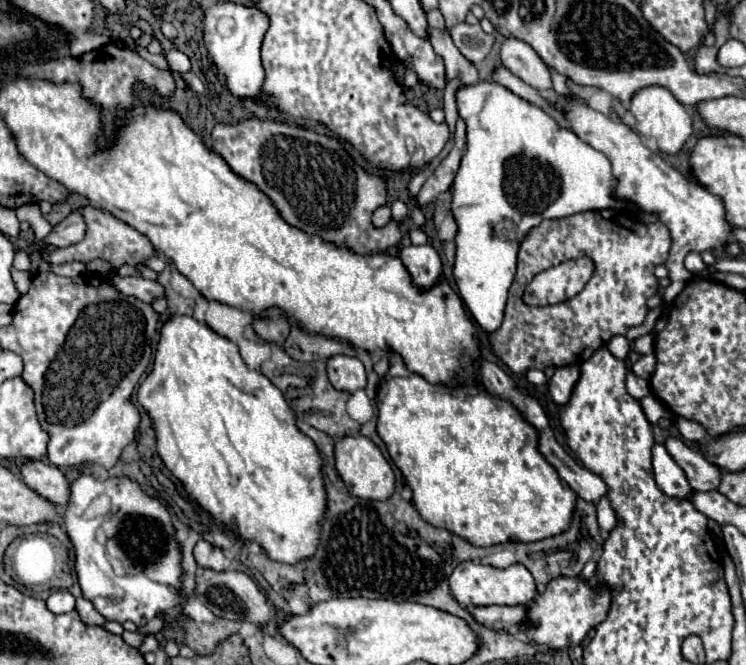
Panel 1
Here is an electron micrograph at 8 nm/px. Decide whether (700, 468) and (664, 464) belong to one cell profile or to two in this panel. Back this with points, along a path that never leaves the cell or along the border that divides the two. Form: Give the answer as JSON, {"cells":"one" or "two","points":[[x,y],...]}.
{"cells":"two","points":[[662,441],[666,451],[682,468],[692,489],[695,491]]}

